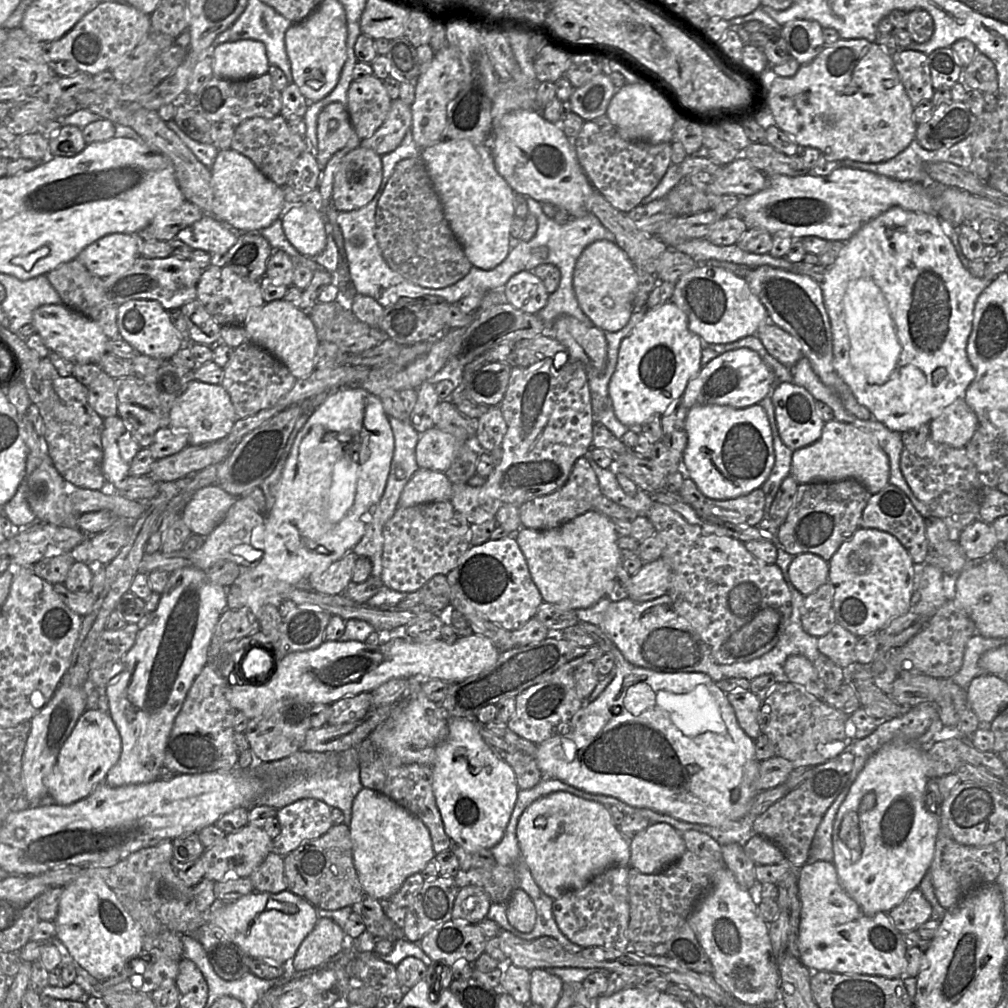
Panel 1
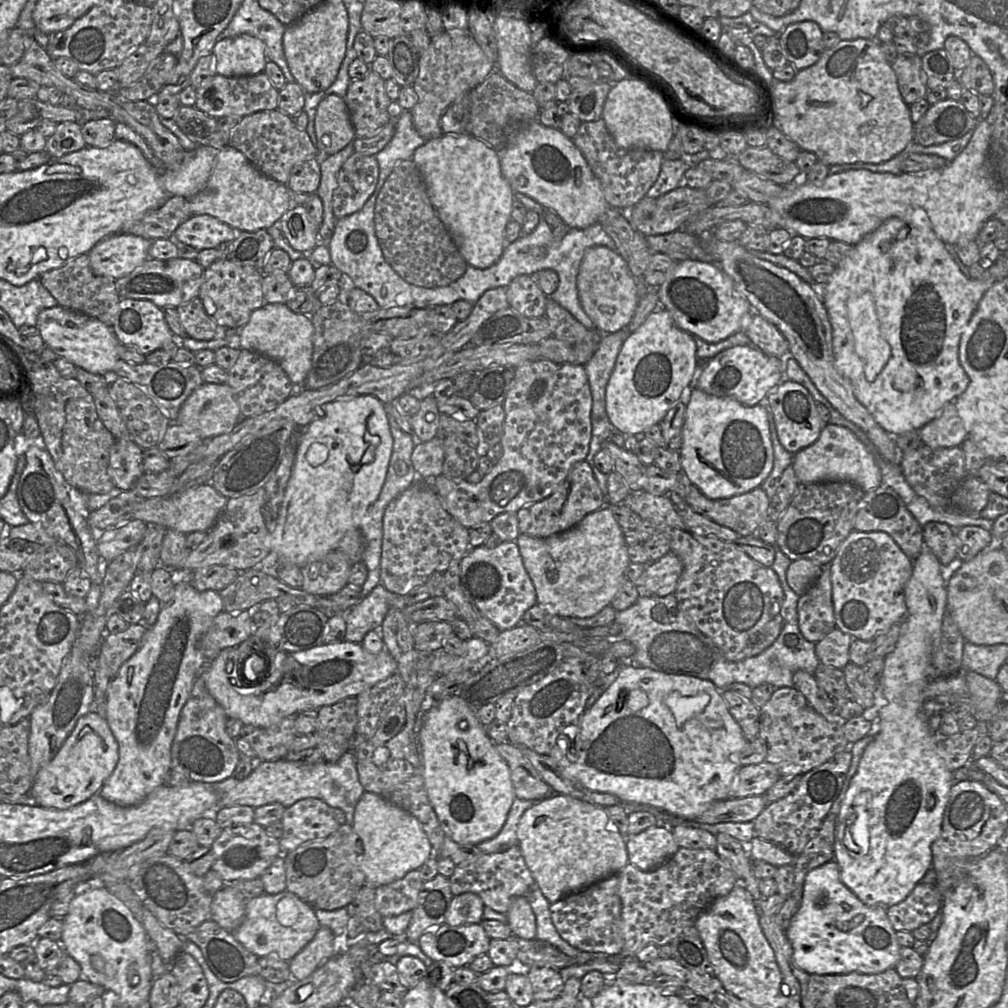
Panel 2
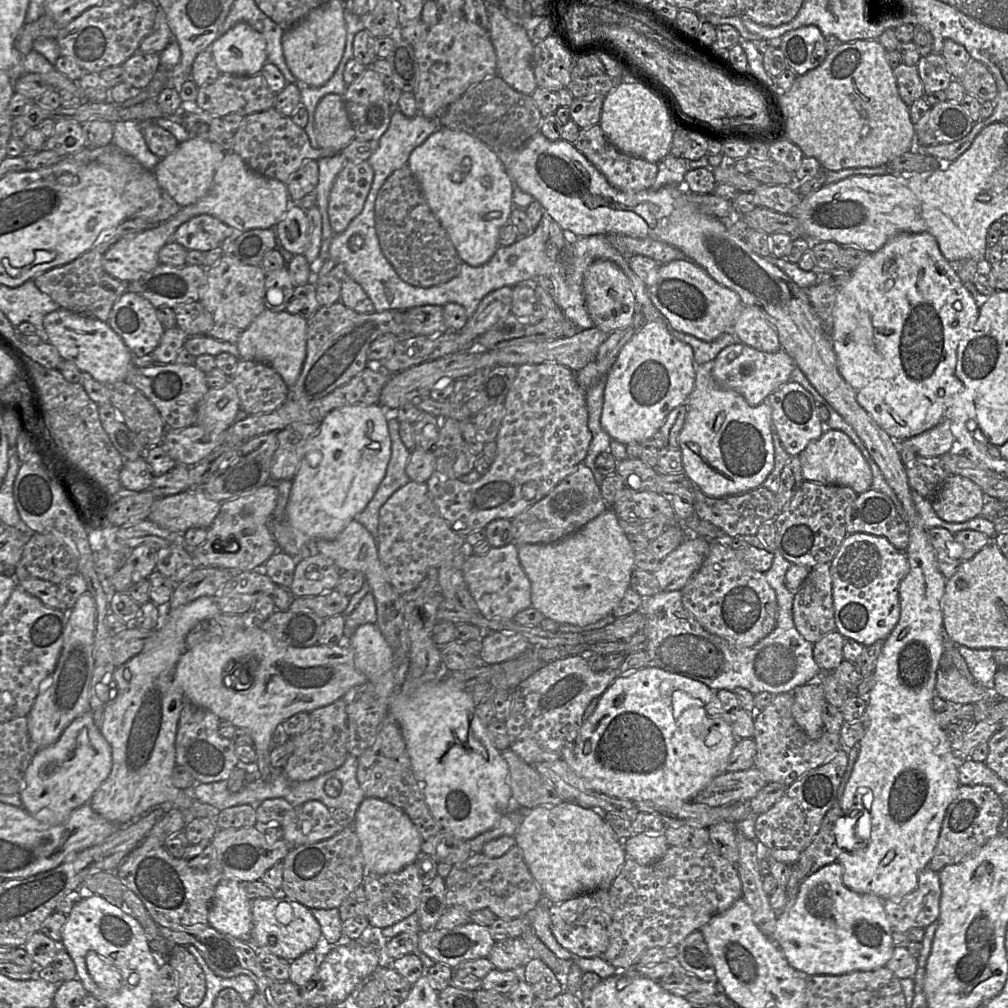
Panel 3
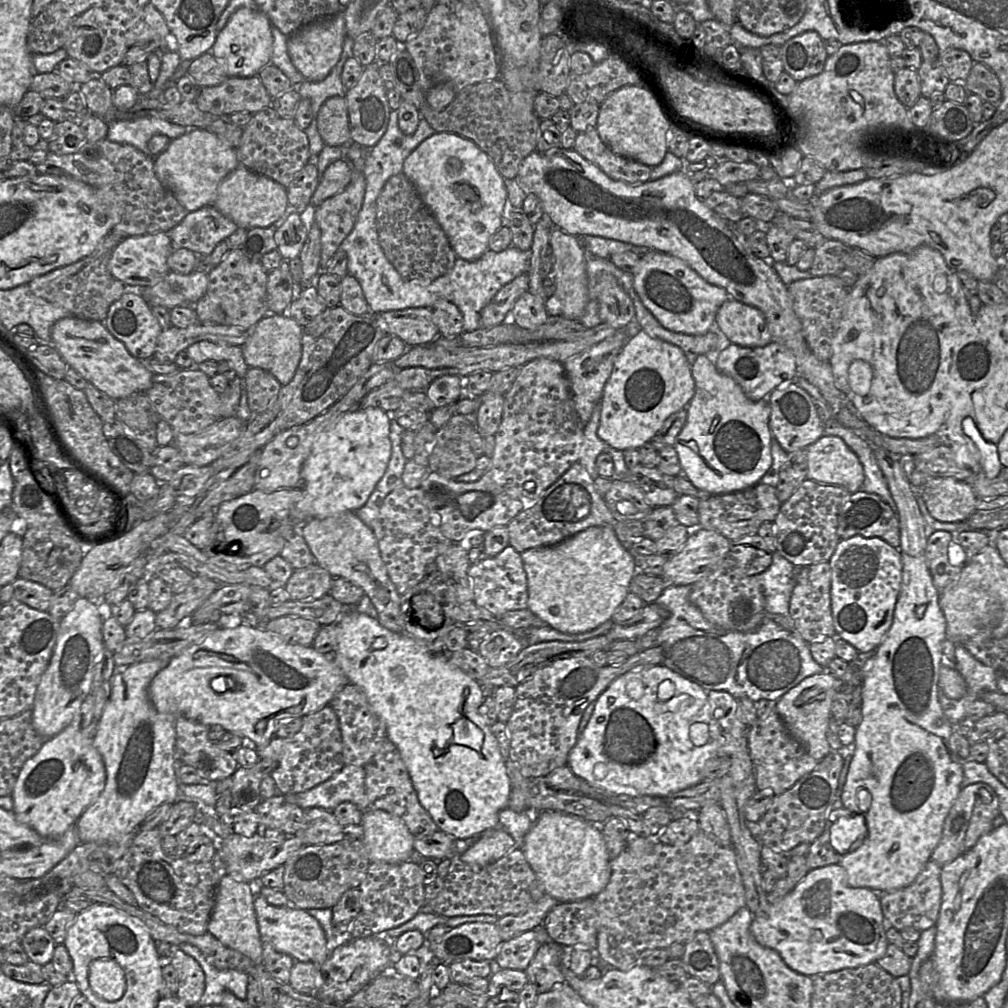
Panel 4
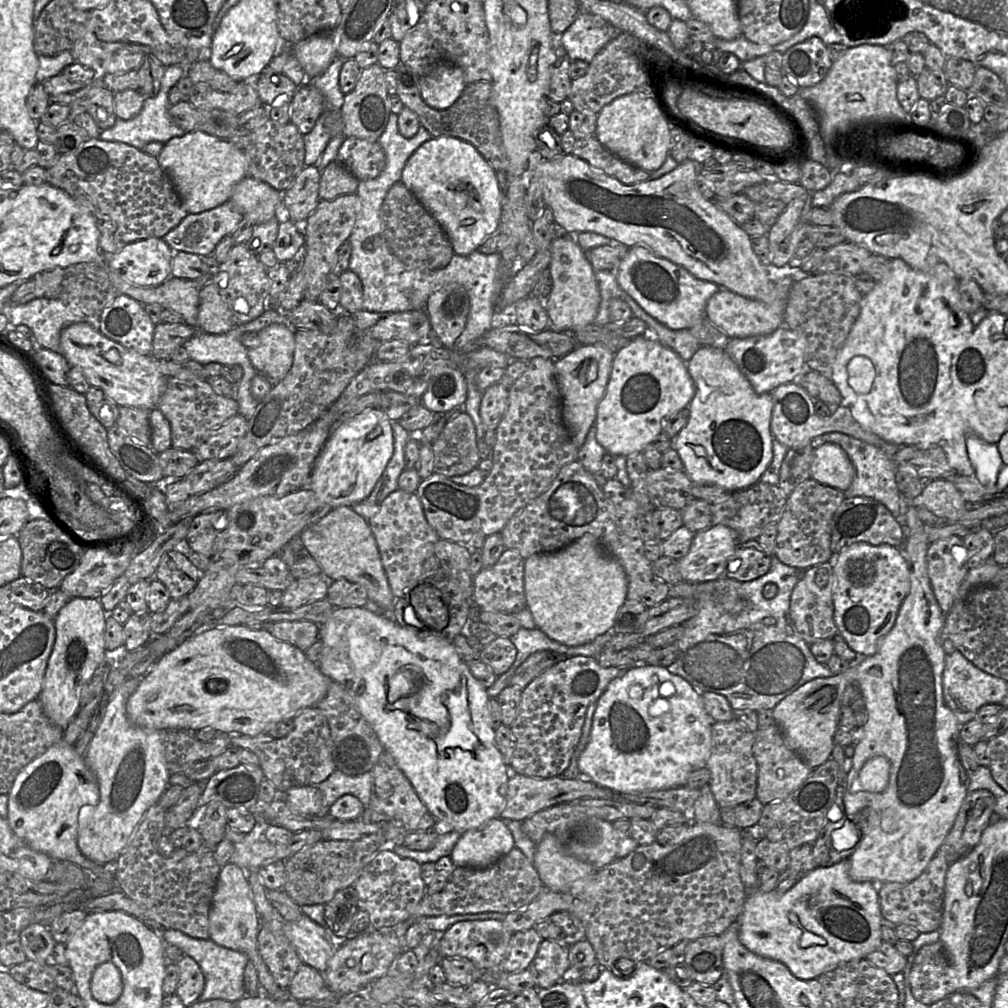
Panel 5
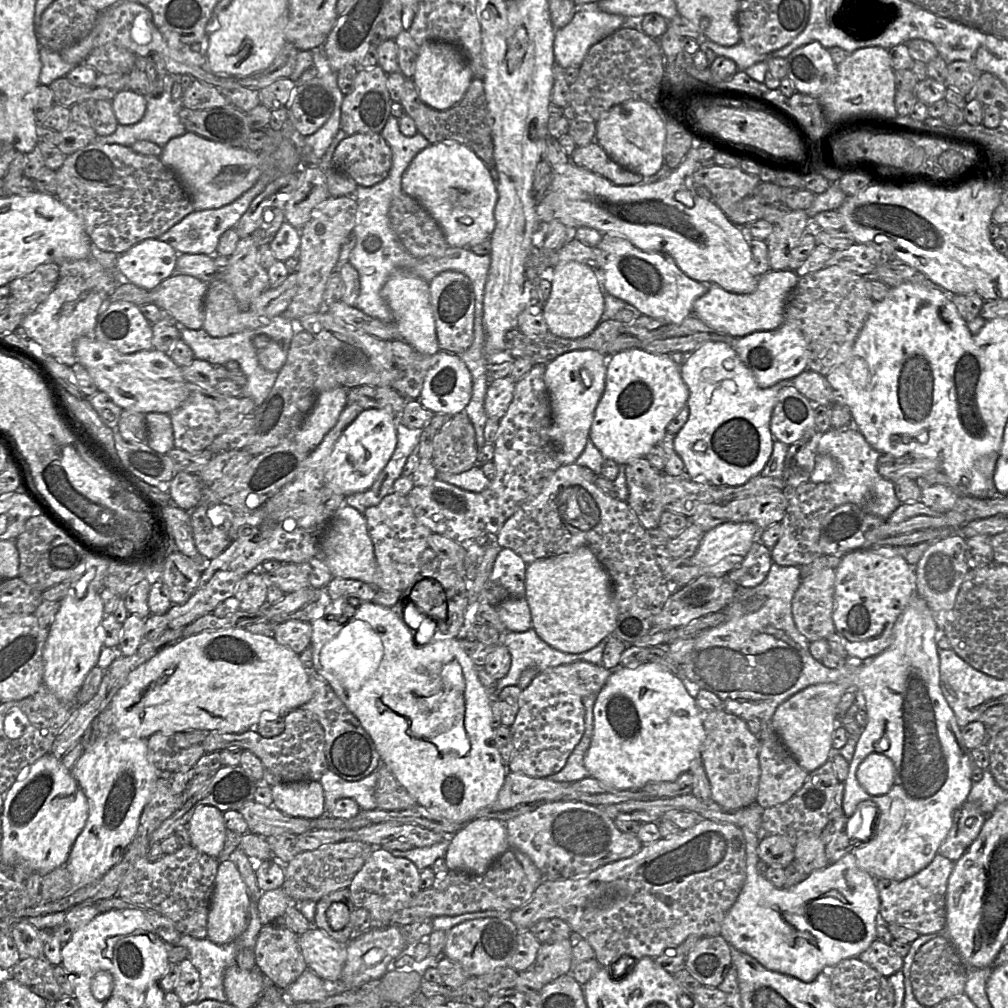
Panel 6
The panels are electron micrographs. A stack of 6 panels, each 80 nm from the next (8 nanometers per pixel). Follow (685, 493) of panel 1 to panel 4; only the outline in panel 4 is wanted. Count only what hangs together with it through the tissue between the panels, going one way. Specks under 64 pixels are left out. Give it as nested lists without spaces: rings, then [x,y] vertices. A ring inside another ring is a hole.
[[[758,483],[742,491],[711,495],[707,499],[701,499],[698,508],[699,522],[701,527],[714,530],[730,541],[735,541],[744,536],[758,534],[763,523],[775,521],[781,507],[777,488]]]

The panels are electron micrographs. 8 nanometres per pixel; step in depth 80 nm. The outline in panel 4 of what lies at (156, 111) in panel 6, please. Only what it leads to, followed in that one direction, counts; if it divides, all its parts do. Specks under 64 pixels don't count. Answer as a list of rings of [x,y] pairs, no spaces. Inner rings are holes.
[[[141,117],[109,123],[105,139],[132,145],[143,153],[150,155],[148,141],[152,136],[162,134],[173,140],[193,129],[198,128],[186,128],[156,117]]]

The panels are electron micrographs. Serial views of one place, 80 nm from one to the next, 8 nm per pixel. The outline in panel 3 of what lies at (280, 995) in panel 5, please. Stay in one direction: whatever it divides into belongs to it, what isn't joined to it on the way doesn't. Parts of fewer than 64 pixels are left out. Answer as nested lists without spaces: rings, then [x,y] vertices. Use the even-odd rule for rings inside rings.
[[[224,878],[215,887],[208,923],[217,931],[249,942],[252,931],[251,902],[243,883]]]

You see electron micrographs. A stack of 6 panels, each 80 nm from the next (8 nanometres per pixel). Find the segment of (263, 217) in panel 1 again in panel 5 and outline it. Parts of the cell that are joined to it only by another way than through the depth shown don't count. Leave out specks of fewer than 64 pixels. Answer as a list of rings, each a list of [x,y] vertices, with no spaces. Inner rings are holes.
[[[248,175],[234,187],[230,201],[243,217],[256,225],[280,215],[283,194]]]

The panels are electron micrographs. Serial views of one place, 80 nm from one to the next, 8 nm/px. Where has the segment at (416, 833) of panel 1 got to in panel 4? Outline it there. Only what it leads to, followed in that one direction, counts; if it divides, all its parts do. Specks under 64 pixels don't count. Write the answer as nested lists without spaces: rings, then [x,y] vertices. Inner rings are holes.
[[[363,810],[362,821],[364,842],[369,854],[370,863],[381,861],[389,864],[398,864],[409,861],[414,851],[415,836],[409,831],[404,821],[385,810]]]

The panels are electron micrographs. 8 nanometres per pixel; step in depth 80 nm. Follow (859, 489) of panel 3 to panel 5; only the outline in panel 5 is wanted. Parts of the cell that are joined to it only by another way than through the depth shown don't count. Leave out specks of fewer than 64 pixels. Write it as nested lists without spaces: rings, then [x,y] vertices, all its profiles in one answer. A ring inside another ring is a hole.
[[[815,444],[810,477],[817,482],[846,491],[856,472],[847,453],[837,444]]]

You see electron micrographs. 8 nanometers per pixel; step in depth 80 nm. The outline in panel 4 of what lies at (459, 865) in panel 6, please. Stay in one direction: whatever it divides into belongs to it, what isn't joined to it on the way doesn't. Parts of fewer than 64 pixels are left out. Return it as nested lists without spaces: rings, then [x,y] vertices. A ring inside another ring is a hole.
[[[501,826],[485,830],[477,840],[460,855],[463,862],[488,865],[515,848],[515,840]]]

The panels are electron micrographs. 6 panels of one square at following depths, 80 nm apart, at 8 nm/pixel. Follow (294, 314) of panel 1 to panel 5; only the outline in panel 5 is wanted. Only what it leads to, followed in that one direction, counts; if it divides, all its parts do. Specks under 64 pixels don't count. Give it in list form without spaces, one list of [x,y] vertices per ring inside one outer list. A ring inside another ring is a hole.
[[[272,324],[259,332],[259,346],[248,349],[254,368],[274,384],[285,378],[293,364],[295,331],[283,324]]]

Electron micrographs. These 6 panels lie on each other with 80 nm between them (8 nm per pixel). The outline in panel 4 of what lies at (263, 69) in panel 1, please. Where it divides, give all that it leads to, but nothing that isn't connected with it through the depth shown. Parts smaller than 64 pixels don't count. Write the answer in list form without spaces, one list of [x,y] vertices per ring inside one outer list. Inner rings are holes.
[[[240,8],[218,33],[210,53],[223,66],[229,78],[250,78],[271,64],[272,46],[272,24],[269,18],[259,9]]]

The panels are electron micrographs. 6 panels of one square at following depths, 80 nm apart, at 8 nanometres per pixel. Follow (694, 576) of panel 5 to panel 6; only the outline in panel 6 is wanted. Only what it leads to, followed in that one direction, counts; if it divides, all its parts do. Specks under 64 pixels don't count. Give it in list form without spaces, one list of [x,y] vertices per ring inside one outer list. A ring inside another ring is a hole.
[[[727,521],[705,532],[692,562],[699,568],[699,575],[724,576],[739,566],[753,544],[759,540],[760,530],[751,522]]]

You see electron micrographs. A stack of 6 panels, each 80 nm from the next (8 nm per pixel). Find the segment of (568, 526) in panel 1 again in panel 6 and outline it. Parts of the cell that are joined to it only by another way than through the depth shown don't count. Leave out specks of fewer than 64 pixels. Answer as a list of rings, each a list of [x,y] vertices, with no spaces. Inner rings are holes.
[[[586,546],[527,564],[525,598],[538,636],[552,648],[570,654],[586,652],[613,635],[619,616],[611,578]]]

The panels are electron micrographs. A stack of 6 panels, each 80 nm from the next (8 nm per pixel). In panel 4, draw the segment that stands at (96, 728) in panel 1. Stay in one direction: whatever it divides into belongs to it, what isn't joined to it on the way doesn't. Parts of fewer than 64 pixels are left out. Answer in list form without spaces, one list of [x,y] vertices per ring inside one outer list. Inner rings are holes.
[[[89,693],[71,723],[56,736],[47,739],[40,750],[23,764],[11,797],[16,820],[25,824],[45,838],[57,838],[75,825],[83,811],[90,806],[103,791],[106,770],[103,759],[93,741],[88,737],[88,727],[94,716],[94,696]]]

